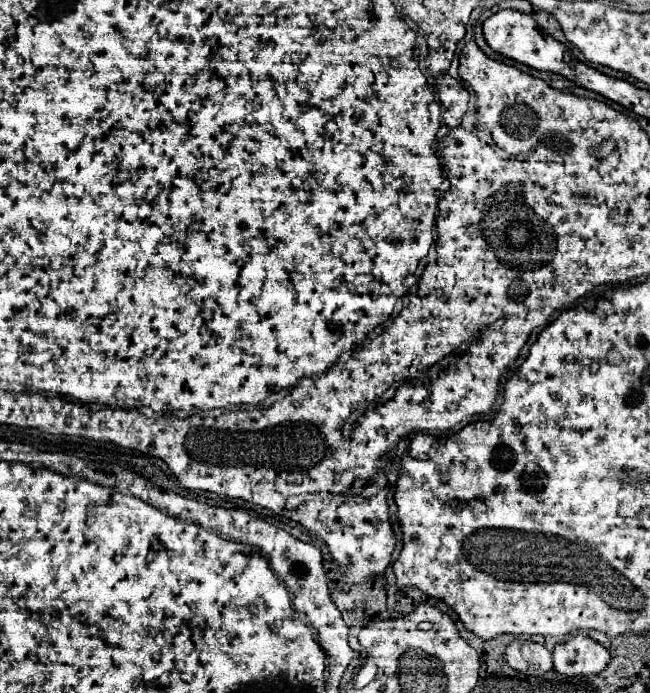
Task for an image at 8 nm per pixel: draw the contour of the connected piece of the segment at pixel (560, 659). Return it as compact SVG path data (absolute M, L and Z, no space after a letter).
M573 635L569 641L555 645L553 663L561 675L591 675L599 673L609 663L609 651L587 635Z

